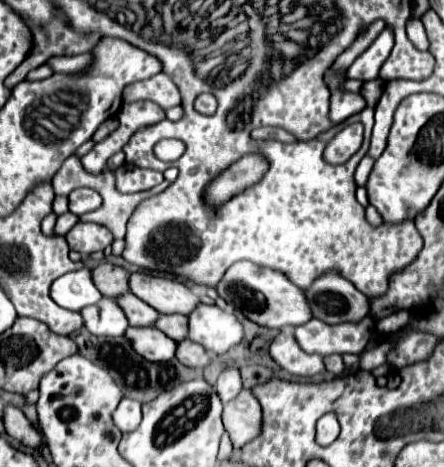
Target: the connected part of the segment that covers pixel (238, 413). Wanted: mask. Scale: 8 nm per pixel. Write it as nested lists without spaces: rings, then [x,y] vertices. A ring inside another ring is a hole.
[[[242,390],[234,400],[224,404],[222,422],[236,450],[240,450],[240,446],[244,446],[250,438],[258,436],[262,410],[250,390]]]

